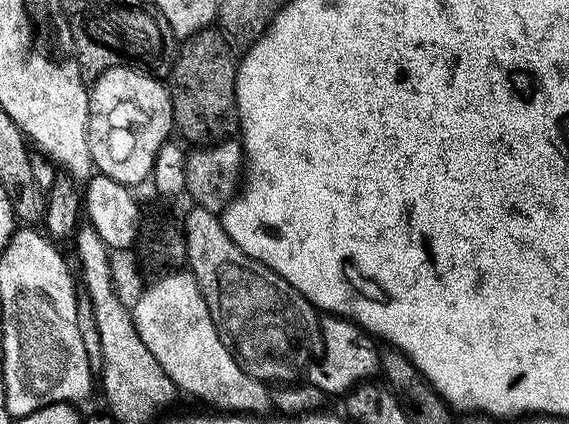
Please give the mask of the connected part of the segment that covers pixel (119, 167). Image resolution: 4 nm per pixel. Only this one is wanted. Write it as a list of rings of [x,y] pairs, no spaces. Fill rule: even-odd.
[[[132,66],[111,68],[89,89],[87,145],[92,165],[101,175],[128,187],[151,177],[157,154],[173,135],[172,93],[154,77]]]

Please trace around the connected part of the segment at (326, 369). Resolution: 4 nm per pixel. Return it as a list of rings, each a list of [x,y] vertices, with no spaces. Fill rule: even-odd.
[[[331,314],[320,321],[322,334],[322,358],[306,373],[307,383],[319,388],[328,398],[343,397],[351,388],[373,379],[379,371],[379,351],[372,348],[373,337],[352,320]]]

